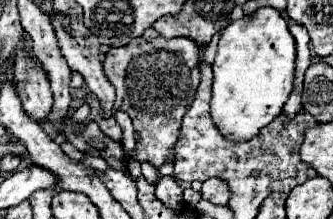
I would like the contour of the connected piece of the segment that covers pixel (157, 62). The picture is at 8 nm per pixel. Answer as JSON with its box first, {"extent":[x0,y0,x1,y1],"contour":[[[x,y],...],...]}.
{"extent":[82,38,200,168],"contour":[[[136,38],[130,46],[112,48],[104,60],[104,74],[110,84],[116,88],[116,102],[110,118],[98,120],[98,98],[94,94],[84,96],[84,102],[90,106],[90,116],[82,124],[96,122],[100,130],[114,142],[122,142],[124,134],[114,120],[114,112],[122,110],[132,118],[134,132],[140,134],[136,140],[134,152],[126,154],[126,158],[134,158],[138,162],[150,162],[154,168],[160,168],[164,162],[174,160],[174,144],[180,134],[180,122],[194,102],[198,84],[200,84],[200,46],[190,38]]]}

